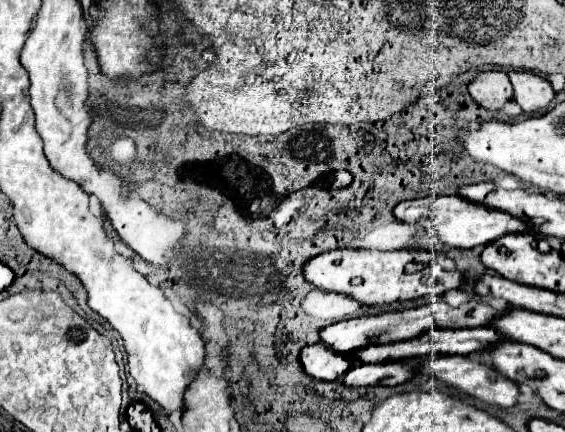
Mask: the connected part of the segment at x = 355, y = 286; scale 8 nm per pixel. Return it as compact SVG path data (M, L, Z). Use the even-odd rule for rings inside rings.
M330 250L310 258L302 266L302 274L312 286L326 292L346 294L364 306L382 306L426 294L442 296L444 292L458 288L462 282L462 270L458 272L454 260L434 250Z

